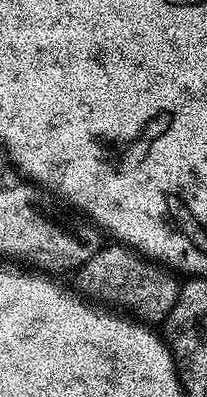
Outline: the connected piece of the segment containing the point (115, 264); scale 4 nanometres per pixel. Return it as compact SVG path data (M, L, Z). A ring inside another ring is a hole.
M100 245L87 263L79 267L74 275L74 278L76 277L76 288L74 287L74 289L84 299L96 300L95 298L100 298L101 301L108 302L108 304L103 303L108 307L129 312L132 319L144 324L164 322L169 316L169 312L173 312L173 304L177 304L180 279L167 267L160 266L158 262L153 262L141 254L136 254L128 246L110 245L103 247ZM115 306L120 306L120 308Z

